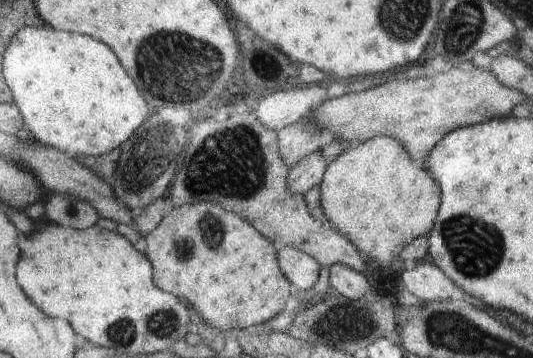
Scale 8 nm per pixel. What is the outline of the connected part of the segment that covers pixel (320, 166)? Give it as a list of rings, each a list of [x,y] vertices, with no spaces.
[[[317,149],[289,167],[289,178],[286,184],[291,193],[302,196],[308,189],[320,184],[328,165],[324,151],[324,149]]]

